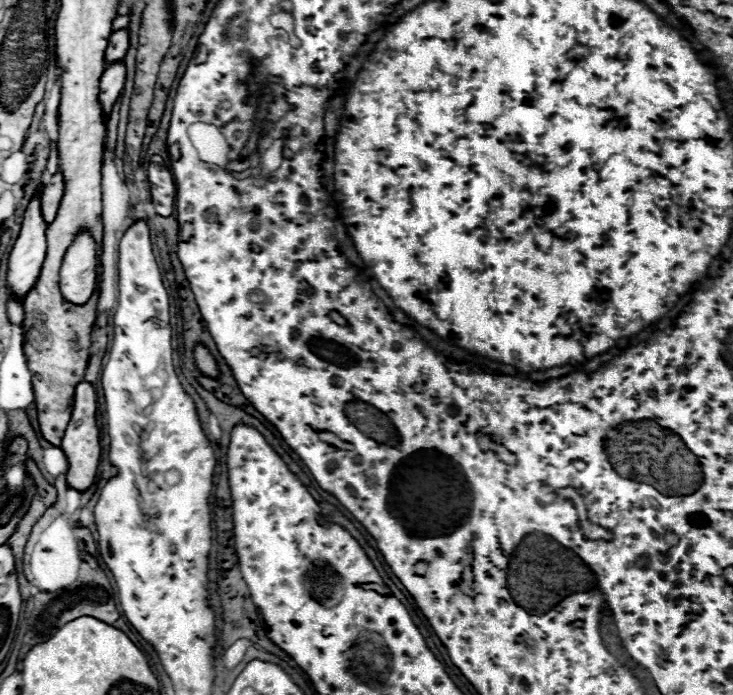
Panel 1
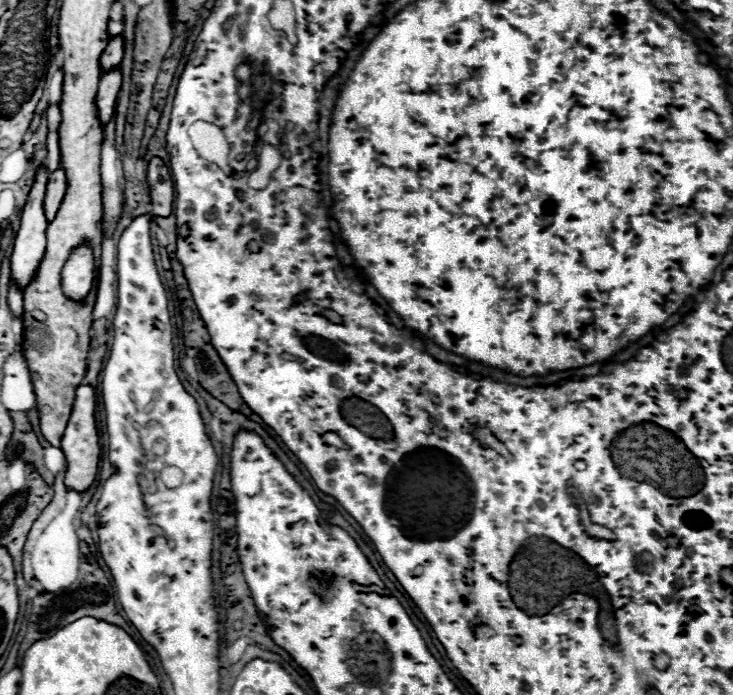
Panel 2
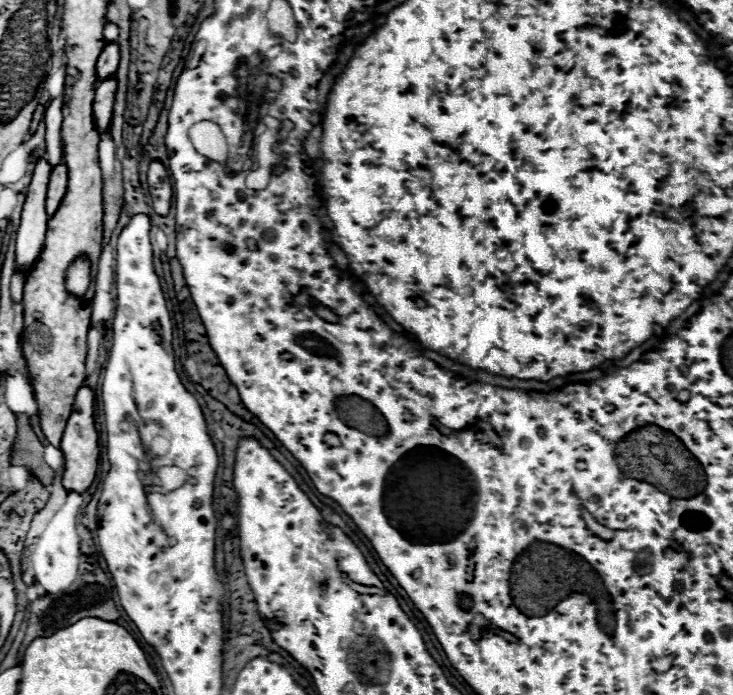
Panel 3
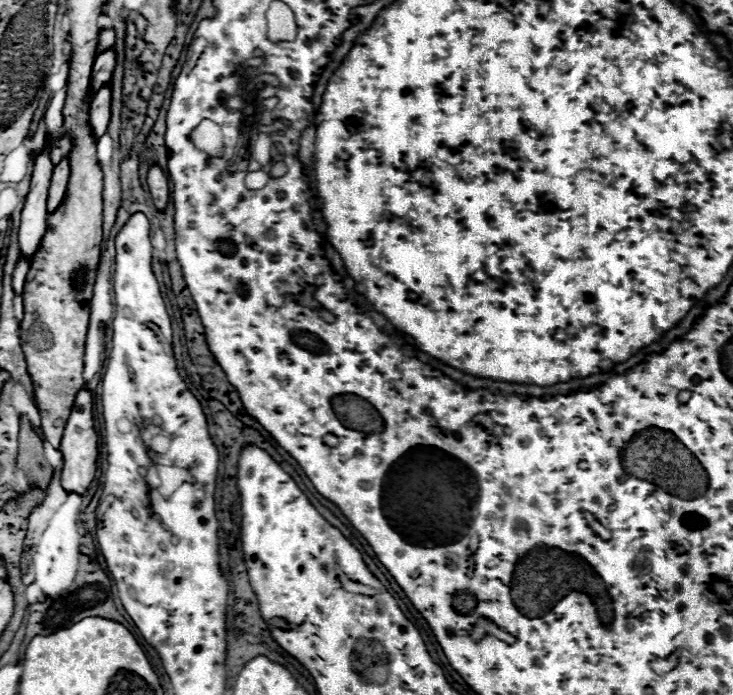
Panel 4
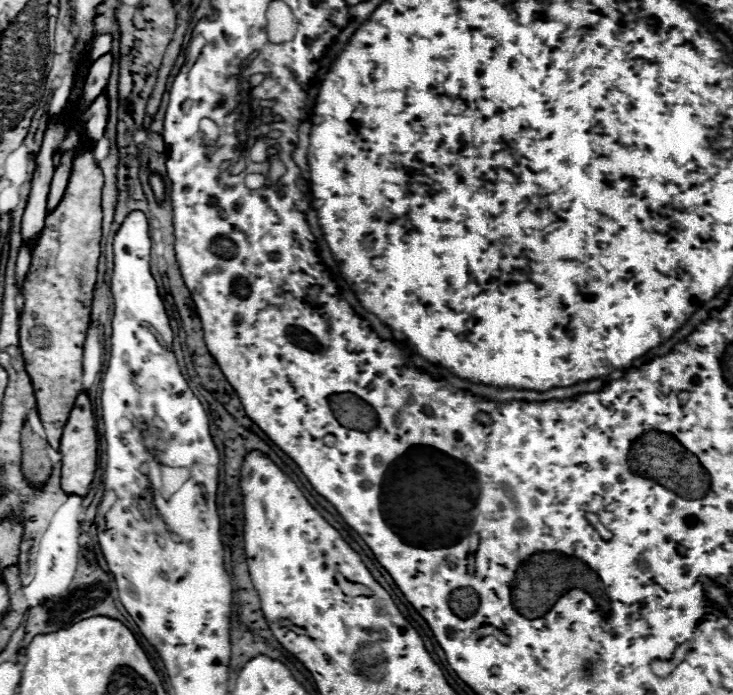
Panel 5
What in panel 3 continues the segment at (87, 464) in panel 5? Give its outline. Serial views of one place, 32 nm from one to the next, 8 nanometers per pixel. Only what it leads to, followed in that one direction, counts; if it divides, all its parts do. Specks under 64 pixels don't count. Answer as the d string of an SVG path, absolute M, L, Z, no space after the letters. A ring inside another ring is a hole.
M82 386L76 392L76 400L74 400L74 408L72 414L66 422L64 428L64 436L62 436L62 444L60 450L64 454L64 474L62 474L62 484L66 490L72 492L86 492L96 476L96 468L98 468L98 432L94 428L94 392L86 386Z

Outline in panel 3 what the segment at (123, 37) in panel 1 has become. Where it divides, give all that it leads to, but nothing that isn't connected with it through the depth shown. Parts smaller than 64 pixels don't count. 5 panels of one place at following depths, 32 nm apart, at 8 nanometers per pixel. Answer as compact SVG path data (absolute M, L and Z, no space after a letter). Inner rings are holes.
M108 44L102 54L98 56L96 62L96 84L100 84L100 80L106 80L108 76L112 76L118 68L118 60L120 60L120 52L118 52L118 44Z

